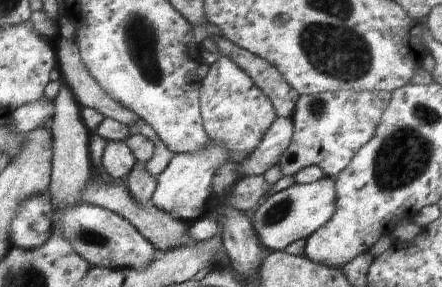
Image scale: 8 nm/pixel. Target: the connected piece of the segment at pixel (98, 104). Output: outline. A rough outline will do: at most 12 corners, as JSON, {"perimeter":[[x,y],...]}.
{"perimeter":[[56,39],[61,78],[81,107],[134,130],[138,115],[90,75],[74,40]]}

